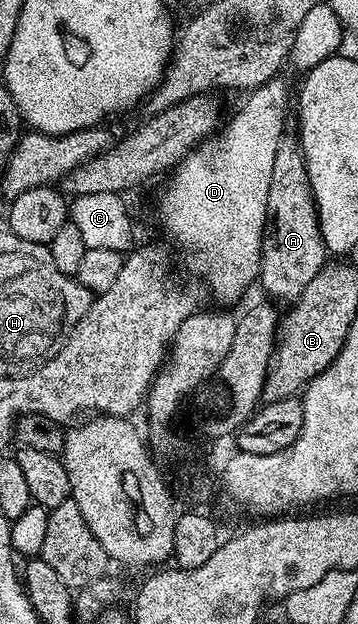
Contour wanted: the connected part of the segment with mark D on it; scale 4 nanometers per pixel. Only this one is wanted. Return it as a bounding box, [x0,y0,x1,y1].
[158,77,292,305]

